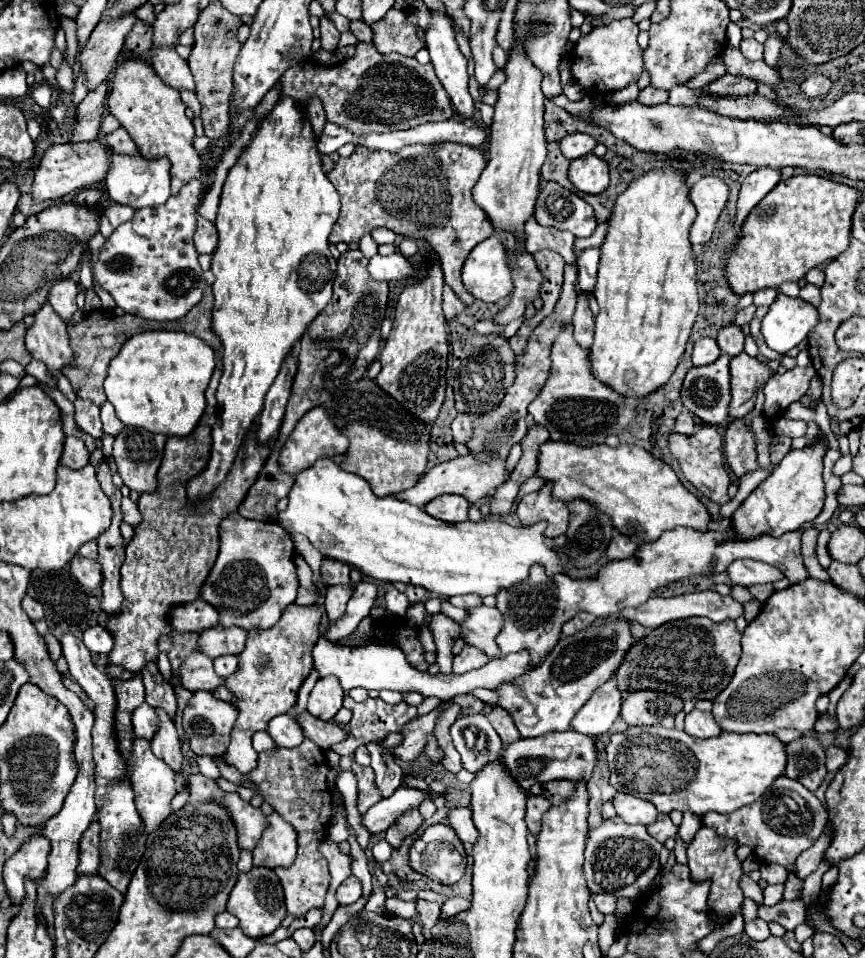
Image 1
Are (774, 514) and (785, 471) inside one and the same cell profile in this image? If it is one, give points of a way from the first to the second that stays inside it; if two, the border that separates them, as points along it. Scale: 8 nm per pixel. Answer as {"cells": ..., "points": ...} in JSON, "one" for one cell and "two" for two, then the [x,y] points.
{"cells":"one","points":[[775,492]]}

